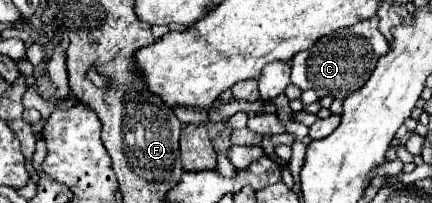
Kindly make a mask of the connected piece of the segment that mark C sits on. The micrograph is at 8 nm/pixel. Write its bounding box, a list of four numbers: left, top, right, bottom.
[291,17,389,99]

